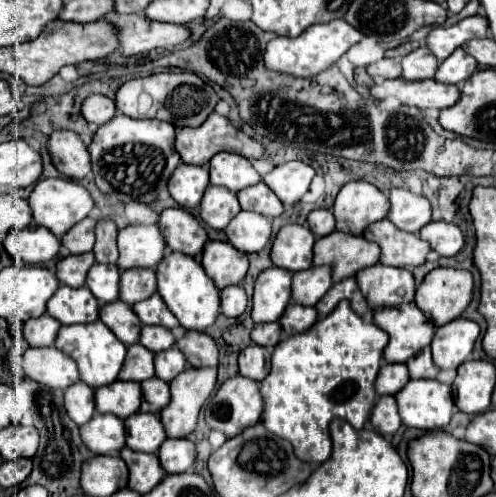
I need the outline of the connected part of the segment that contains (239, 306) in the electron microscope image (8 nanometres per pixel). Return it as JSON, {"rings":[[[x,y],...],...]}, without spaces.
{"rings":[[[239,285],[221,291],[221,313],[225,317],[239,317],[247,307],[247,295]]]}

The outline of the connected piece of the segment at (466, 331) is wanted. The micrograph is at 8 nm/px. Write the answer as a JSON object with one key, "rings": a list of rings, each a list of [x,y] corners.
{"rings":[[[463,317],[435,327],[435,337],[431,341],[433,363],[439,369],[457,369],[463,361],[469,359],[477,337],[479,325]]]}

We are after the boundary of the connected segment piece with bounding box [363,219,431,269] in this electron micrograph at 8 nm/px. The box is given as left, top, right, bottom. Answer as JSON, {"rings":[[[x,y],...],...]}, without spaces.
{"rings":[[[381,219],[379,223],[371,223],[363,231],[363,237],[381,247],[379,263],[391,267],[409,269],[423,265],[427,253],[431,251],[431,247],[427,247],[427,243],[421,241],[419,235],[395,229],[395,225],[391,225],[391,221],[387,219]]]}

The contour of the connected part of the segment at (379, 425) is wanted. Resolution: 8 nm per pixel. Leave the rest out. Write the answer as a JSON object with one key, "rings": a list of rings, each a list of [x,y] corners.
{"rings":[[[381,395],[377,399],[377,403],[371,411],[369,423],[379,435],[395,433],[401,427],[401,417],[397,413],[397,403],[395,403],[393,395]]]}

